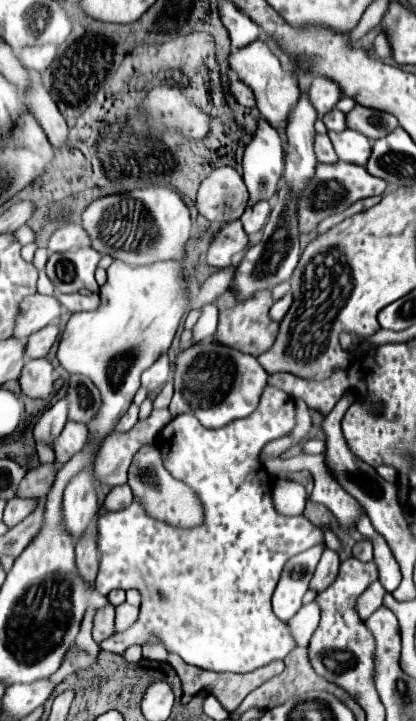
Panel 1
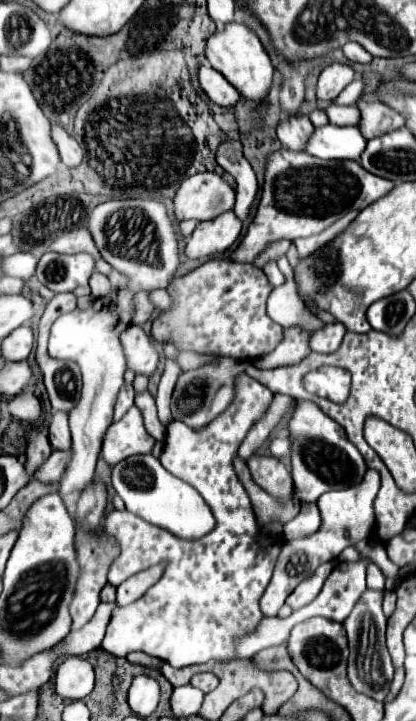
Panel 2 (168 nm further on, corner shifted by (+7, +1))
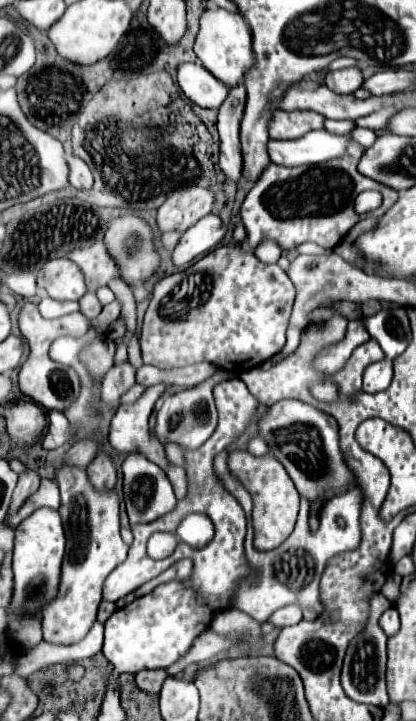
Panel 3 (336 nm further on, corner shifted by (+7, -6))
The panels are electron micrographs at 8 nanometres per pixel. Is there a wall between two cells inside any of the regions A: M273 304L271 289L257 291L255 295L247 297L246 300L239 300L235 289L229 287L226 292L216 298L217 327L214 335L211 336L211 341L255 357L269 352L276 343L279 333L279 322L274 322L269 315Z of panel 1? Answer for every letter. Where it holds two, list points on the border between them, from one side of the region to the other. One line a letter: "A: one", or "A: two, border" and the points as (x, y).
A: one

